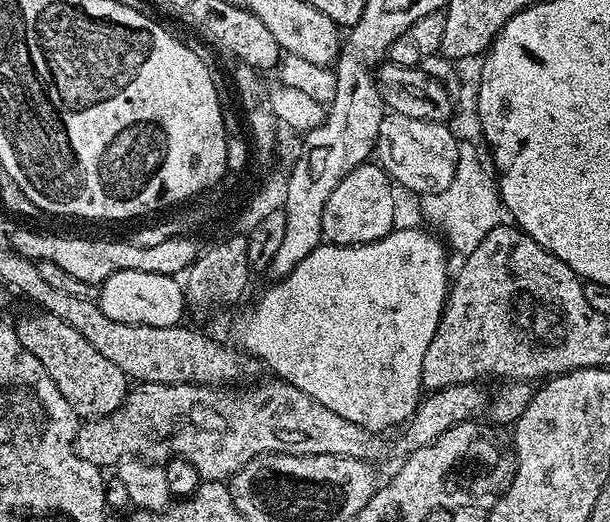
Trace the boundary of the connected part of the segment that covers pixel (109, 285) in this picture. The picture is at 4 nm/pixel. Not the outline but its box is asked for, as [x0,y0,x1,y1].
[96,269,188,327]

